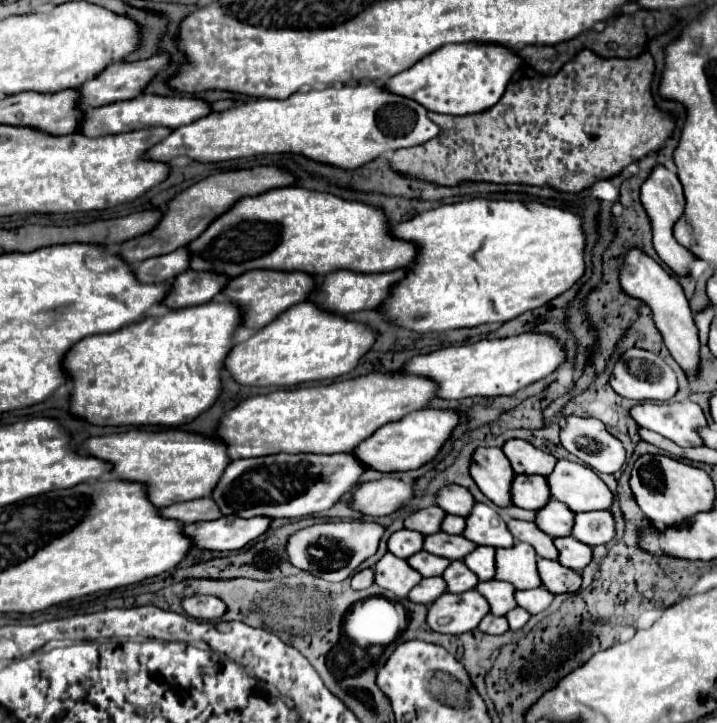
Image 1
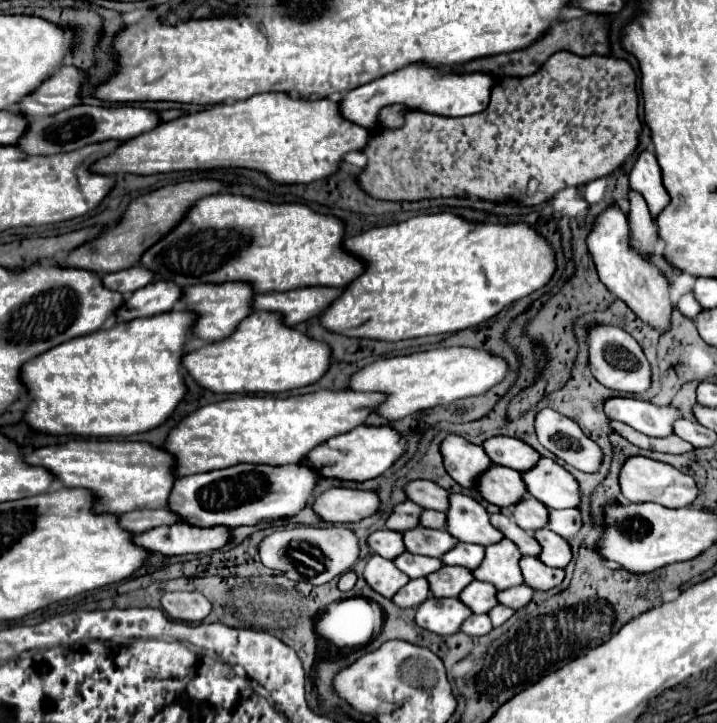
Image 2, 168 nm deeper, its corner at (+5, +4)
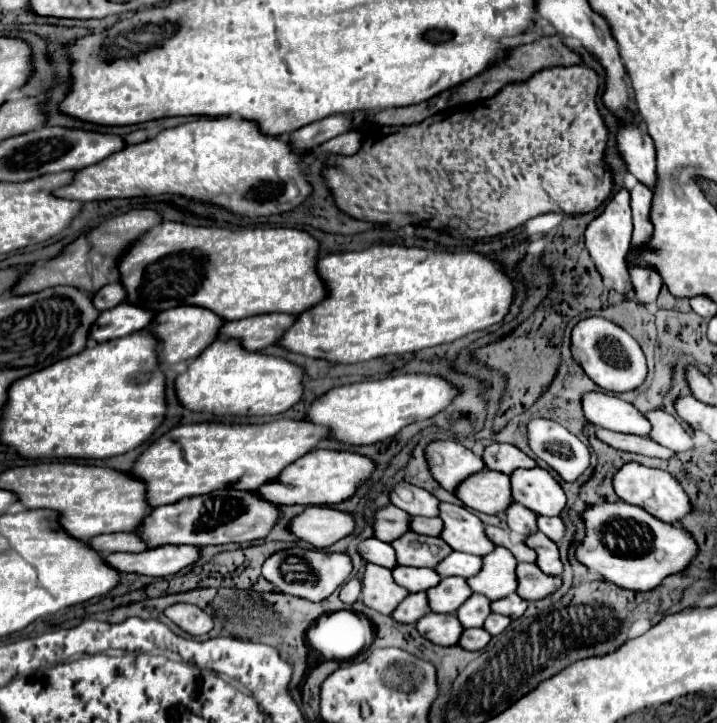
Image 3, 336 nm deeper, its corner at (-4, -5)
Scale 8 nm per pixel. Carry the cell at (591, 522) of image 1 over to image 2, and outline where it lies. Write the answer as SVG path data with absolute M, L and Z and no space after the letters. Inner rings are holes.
M561 509L549 511L549 529L555 531L557 535L561 535L563 539L571 539L573 535L577 535L583 527L581 521L581 511L579 509Z

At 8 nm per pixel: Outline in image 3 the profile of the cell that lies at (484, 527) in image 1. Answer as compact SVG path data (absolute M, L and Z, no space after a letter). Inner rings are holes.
M440 502L440 518L444 522L444 528L440 532L440 538L456 552L476 554L484 556L494 544L484 534L484 524L478 520L476 514L466 510L464 506Z

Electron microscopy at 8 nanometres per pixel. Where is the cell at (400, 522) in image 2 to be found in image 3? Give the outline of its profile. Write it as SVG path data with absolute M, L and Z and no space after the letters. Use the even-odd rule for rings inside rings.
M384 506L374 514L374 536L382 542L394 542L406 532L408 514L396 506Z

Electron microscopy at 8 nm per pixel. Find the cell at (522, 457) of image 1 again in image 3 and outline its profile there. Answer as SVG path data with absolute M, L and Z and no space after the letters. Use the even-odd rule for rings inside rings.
M490 444L482 452L482 460L486 468L502 472L502 474L512 474L516 468L534 468L536 462L528 458L524 452L520 452L512 444Z

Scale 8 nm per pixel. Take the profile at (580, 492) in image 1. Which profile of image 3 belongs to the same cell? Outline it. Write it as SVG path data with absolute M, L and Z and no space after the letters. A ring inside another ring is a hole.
M518 468L510 474L512 500L540 516L558 516L566 506L566 496L560 484L544 468Z

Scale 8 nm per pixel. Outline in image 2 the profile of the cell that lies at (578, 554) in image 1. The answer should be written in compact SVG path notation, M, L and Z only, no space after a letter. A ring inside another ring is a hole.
M549 529L535 531L535 537L537 537L537 541L543 547L539 559L545 565L561 567L561 569L565 569L569 565L569 561L573 559L573 553L571 553L571 545L563 537L559 537L557 533L553 533Z

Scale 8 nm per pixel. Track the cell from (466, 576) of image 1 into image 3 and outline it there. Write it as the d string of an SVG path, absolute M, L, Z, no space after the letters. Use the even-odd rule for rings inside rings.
M450 576L450 578L442 578L438 586L426 590L426 596L432 612L450 614L456 612L458 606L462 606L472 596L472 590L470 586L466 586L464 578Z

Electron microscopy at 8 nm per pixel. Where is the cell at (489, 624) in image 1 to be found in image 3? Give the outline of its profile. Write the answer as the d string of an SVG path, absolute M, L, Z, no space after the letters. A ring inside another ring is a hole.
M468 628L468 630L462 632L458 646L462 646L464 650L482 650L488 642L490 642L490 634L486 634L486 630Z

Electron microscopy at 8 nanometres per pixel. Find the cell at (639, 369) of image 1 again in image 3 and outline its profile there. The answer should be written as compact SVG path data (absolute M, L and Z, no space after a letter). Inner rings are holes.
M590 316L580 320L572 330L570 352L574 360L582 366L582 370L588 374L588 378L606 392L634 390L646 378L646 358L642 348L624 328L616 326L606 318Z

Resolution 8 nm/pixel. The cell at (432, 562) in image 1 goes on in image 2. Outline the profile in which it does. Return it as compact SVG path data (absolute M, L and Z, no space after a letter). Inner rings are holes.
M409 551L401 553L397 559L395 559L395 565L405 573L409 575L411 579L417 579L417 577L427 577L429 573L441 569L441 559L435 559L435 557L425 557L425 555L413 555Z

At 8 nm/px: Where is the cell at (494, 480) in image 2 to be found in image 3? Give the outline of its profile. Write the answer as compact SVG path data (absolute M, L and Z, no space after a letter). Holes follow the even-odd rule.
M484 468L460 482L454 494L470 510L504 516L506 506L512 502L510 476Z

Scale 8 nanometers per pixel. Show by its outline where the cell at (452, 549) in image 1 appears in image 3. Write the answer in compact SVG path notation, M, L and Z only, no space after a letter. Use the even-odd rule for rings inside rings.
M406 532L404 536L392 542L398 566L434 568L442 558L446 558L452 552L450 546L442 542L442 538L426 538L426 536L414 536L414 538L410 540L410 532ZM432 548L436 548L436 552Z

